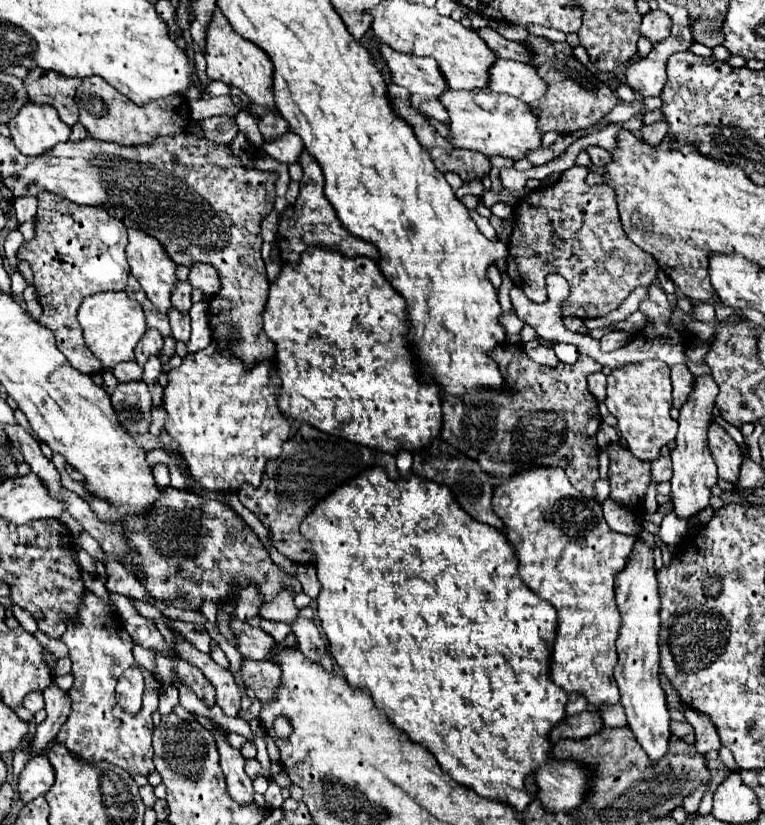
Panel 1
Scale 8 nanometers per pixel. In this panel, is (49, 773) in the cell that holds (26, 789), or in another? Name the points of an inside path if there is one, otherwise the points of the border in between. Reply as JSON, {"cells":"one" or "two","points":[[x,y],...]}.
{"cells":"one","points":[[34,777]]}

